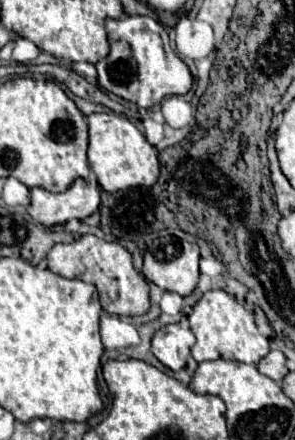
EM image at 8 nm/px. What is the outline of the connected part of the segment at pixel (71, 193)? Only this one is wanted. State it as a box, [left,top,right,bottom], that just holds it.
[29,179,99,227]

